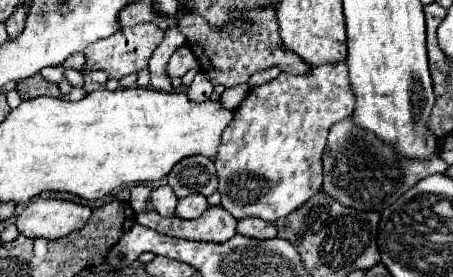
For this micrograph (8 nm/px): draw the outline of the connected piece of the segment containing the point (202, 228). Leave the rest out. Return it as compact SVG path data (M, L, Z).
M209 207L197 219L179 219L179 217L161 217L157 211L143 211L137 215L137 223L155 229L161 235L205 241L205 243L225 243L235 235L237 219L231 217L223 207Z

